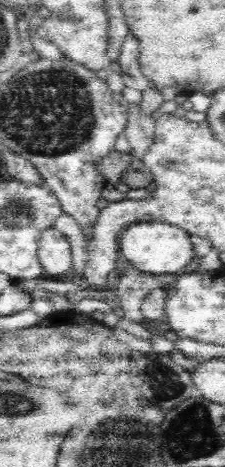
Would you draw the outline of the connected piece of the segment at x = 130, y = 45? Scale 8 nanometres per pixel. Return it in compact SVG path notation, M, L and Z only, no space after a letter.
M129 31L125 35L118 57L120 69L122 69L120 75L124 78L124 82L126 82L128 87L142 92L144 89L148 89L151 83L141 74L138 56L138 40L136 40L136 36Z

